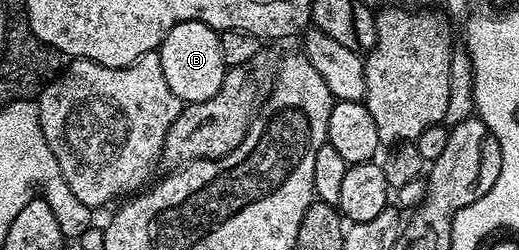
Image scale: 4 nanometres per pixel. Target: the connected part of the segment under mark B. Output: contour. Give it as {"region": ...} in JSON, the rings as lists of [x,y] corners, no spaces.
{"region":[[[184,21],[175,23],[171,31],[163,39],[160,50],[163,63],[163,75],[167,79],[167,87],[175,91],[175,95],[183,103],[206,101],[223,87],[225,70],[223,51],[219,51],[218,30],[202,21]]]}

